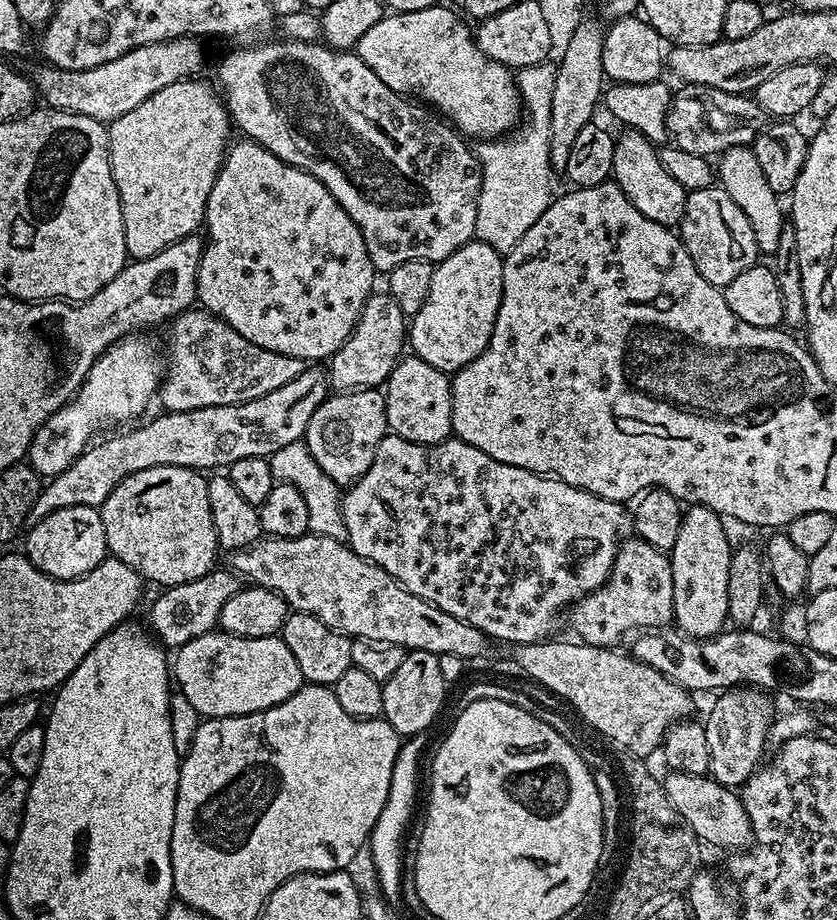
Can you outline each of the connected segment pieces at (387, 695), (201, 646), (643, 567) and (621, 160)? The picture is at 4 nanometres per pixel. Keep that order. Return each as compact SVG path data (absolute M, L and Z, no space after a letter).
M426 650L405 651L402 666L398 666L398 670L394 670L394 674L390 674L390 678L383 681L383 685L383 719L387 720L390 726L394 726L401 738L416 736L419 732L426 731L444 708L446 685L442 678L442 670L438 666L438 656Z
M213 630L202 634L198 638L194 638L190 642L186 642L174 652L174 680L178 683L178 690L186 698L190 698L194 710L198 710L201 717L215 718L217 716L245 716L246 714L254 714L261 712L267 708L278 706L282 702L286 702L286 698L290 698L296 691L304 687L306 681L302 670L298 670L298 662L294 658L294 654L290 654L290 646L286 646L286 642L280 636L267 636L266 638L246 638L245 636L235 636L223 630Z
M628 538L616 552L608 581L576 601L567 609L566 617L573 637L596 648L612 648L619 645L616 643L623 636L631 637L641 630L667 629L674 620L673 610L674 574L669 553L650 546L645 540Z
M624 130L621 133L621 136L615 137L611 179L623 190L625 198L634 202L634 206L638 206L638 210L650 218L650 222L679 225L688 193L682 186L678 186L678 182L674 182L674 177L668 173L666 166L662 166L657 145L647 140L641 132Z

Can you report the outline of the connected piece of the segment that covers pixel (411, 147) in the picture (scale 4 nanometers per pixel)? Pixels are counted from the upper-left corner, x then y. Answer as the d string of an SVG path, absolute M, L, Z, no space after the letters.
M275 39L268 40L265 44L252 44L249 48L236 48L233 52L226 53L224 61L220 64L221 85L219 84L219 87L222 89L222 99L230 113L233 125L239 131L241 128L244 131L241 133L247 139L270 150L270 154L282 158L282 162L292 164L295 168L301 168L314 178L318 178L318 182L322 182L322 186L326 186L326 190L334 194L342 210L346 210L346 214L350 214L350 218L358 226L366 242L370 262L377 273L386 274L394 266L402 266L402 262L411 260L439 262L450 258L454 250L469 244L476 234L478 194L484 177L480 172L480 162L476 158L475 151L470 147L469 141L451 123L445 122L423 103L413 102L407 95L390 90L390 86L386 86L386 82L382 82L382 78L378 78L378 74L374 74L374 70L370 70L370 66L366 66L366 62L362 62L362 58L356 55L355 51L329 48L323 42Z

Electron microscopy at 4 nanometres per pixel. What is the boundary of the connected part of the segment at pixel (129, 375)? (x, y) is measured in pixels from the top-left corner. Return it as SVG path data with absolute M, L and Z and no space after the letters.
M133 334L123 336L116 344L108 347L101 356L90 366L86 378L80 384L76 395L68 403L60 407L50 418L46 418L44 425L36 431L28 447L27 463L31 464L35 472L41 477L51 478L57 476L66 466L70 466L80 456L85 448L89 447L92 435L103 424L116 424L119 420L132 420L140 416L148 408L148 403L157 395L162 379L162 364L156 361L156 344L148 334Z

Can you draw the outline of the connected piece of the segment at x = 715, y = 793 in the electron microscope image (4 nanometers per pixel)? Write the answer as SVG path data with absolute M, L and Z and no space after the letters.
M673 771L667 775L668 777L663 777L662 783L670 806L678 810L678 814L701 842L705 845L713 844L716 848L728 848L727 850L743 850L752 843L750 818L733 789L722 786L711 775L699 776Z

